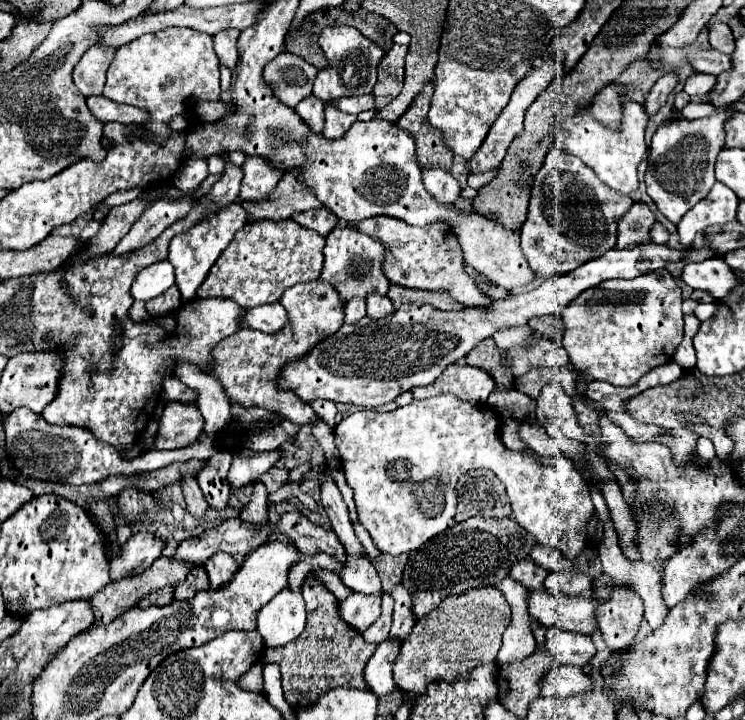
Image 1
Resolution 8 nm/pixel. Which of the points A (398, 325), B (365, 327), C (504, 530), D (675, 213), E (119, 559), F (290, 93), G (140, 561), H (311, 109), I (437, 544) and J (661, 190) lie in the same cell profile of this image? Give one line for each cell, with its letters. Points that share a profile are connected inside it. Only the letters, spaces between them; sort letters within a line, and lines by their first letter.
A B
C I
D J
E G
F
H

